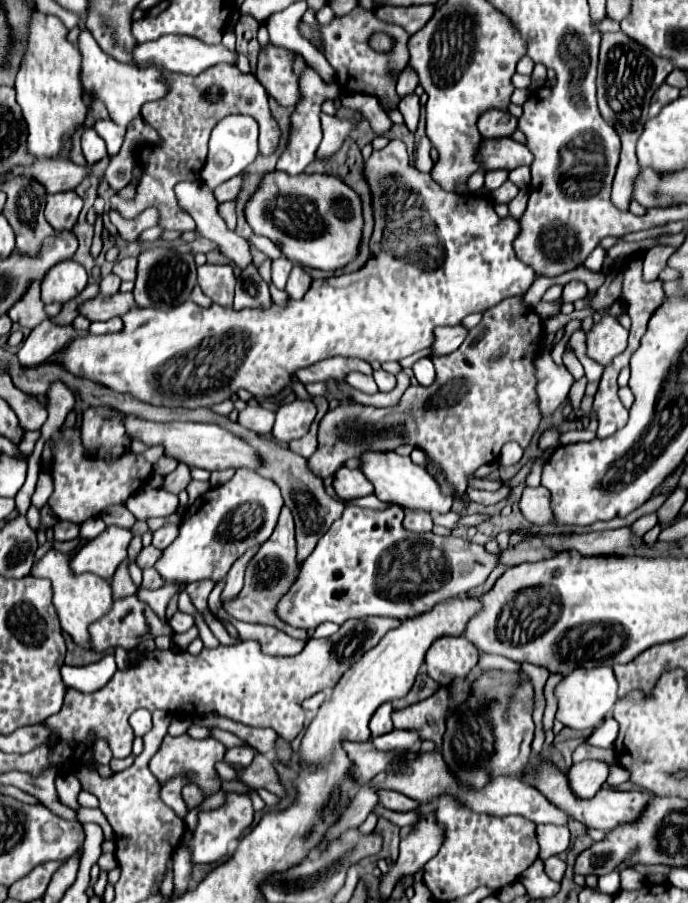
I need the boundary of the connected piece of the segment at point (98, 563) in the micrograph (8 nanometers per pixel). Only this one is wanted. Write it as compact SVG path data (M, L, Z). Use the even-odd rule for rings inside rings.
M116 525L106 527L96 539L88 541L72 561L74 573L94 573L102 579L110 579L116 567L126 559L126 549L132 541L132 531Z

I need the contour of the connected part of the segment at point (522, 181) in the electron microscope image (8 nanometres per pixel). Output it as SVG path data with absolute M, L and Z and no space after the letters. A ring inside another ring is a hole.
M518 167L514 171L510 171L510 181L514 185L518 185L520 189L530 185L530 167Z

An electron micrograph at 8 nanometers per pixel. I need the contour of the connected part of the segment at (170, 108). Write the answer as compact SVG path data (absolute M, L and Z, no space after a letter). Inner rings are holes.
M218 63L198 77L186 77L178 73L170 73L170 91L162 101L146 103L142 107L142 117L150 123L162 137L162 143L156 147L140 147L138 163L142 165L142 179L136 187L136 197L132 201L124 201L120 195L112 197L110 209L118 211L124 219L134 219L148 207L156 207L160 213L158 227L164 231L194 231L194 219L186 211L178 207L174 185L182 179L198 179L200 169L206 161L208 153L208 137L214 125L232 113L252 115L260 125L260 153L270 155L280 139L280 131L276 121L270 115L268 95L262 89L262 83L252 73L242 73L234 65Z

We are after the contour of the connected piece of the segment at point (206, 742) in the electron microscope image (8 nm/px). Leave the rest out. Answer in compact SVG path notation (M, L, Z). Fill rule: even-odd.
M166 735L162 739L162 745L160 749L156 751L156 755L150 759L150 771L154 773L154 777L162 783L174 775L188 775L192 777L192 781L208 795L212 793L218 793L220 787L222 787L222 779L218 777L216 769L214 769L214 763L216 761L222 761L224 759L224 751L226 747L218 741L218 739L192 739L190 735L178 735L178 737L172 737L172 735Z

